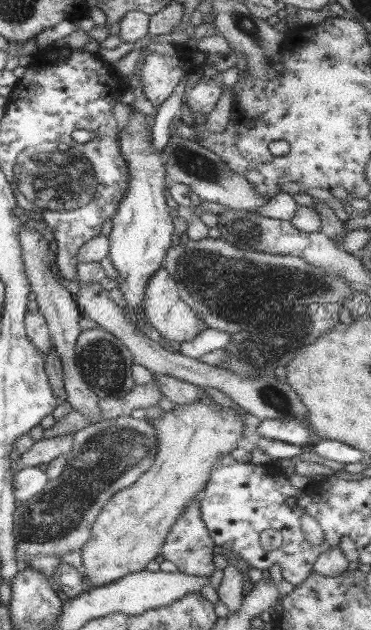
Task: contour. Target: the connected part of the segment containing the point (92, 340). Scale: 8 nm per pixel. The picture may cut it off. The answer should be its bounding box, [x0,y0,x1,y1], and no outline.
[75,326,135,399]

